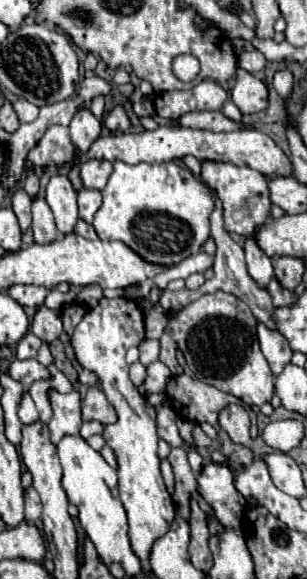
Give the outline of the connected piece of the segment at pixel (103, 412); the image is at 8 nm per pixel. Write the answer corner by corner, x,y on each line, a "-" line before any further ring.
88,387
86,397
82,399
82,421
100,421
100,423
114,423
116,413
108,405
106,395
98,387

